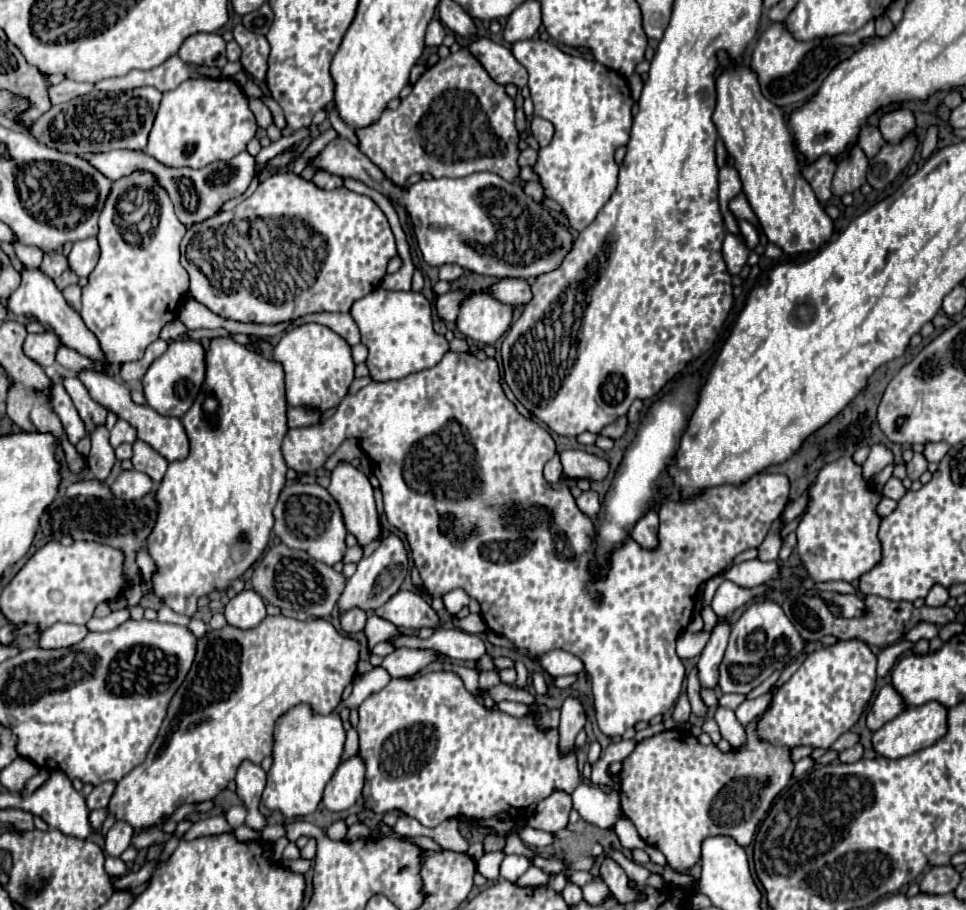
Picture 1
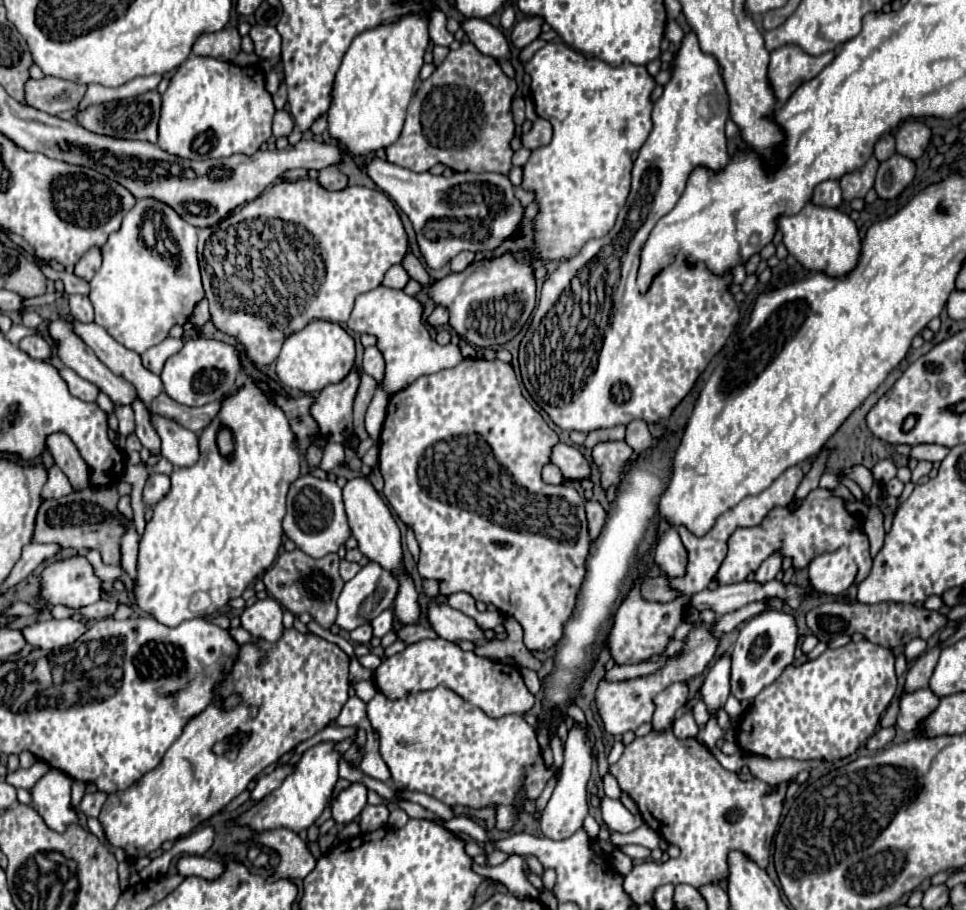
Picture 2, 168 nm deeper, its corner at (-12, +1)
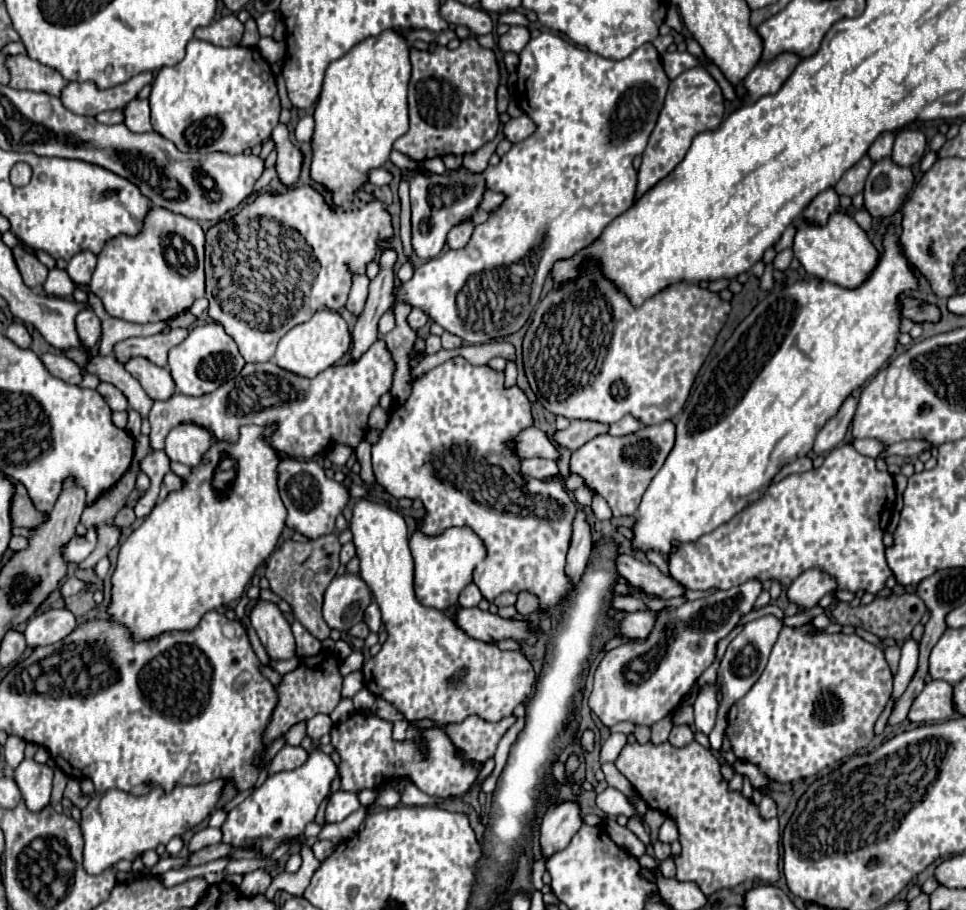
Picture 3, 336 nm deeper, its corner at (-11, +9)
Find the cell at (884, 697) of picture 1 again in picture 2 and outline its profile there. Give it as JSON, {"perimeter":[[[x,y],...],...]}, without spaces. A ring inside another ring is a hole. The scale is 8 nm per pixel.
{"perimeter":[[[920,689],[914,693],[906,693],[902,695],[900,701],[900,713],[898,713],[898,721],[896,725],[902,731],[920,731],[920,723],[936,711],[940,703],[940,697],[934,695],[930,689]]]}

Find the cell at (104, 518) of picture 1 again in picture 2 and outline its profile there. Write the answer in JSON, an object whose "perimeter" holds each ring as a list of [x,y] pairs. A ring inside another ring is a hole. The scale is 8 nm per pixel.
{"perimeter":[[[116,485],[88,487],[82,493],[70,493],[60,499],[42,501],[36,513],[32,541],[34,543],[58,543],[62,547],[74,547],[74,549],[98,549],[106,565],[118,565],[120,563],[120,539],[126,533],[126,529],[120,525],[116,503],[118,503]]]}

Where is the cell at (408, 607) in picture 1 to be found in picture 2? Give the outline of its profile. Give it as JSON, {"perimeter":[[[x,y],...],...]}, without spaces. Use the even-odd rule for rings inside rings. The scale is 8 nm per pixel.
{"perimeter":[[[430,601],[428,619],[432,629],[446,641],[482,641],[482,627],[462,611],[452,609],[448,603]]]}

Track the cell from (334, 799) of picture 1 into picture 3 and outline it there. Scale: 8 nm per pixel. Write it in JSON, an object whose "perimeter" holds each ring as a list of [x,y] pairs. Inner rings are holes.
{"perimeter":[[[349,791],[331,793],[325,819],[327,819],[327,823],[339,823],[345,817],[349,817],[353,811],[357,811],[359,807],[361,807],[361,803],[357,799],[357,793],[349,793]]]}

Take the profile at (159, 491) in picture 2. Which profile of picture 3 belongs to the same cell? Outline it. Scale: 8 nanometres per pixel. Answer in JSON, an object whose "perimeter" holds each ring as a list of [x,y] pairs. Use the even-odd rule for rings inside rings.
{"perimeter":[[[167,473],[163,477],[163,483],[161,483],[161,493],[159,493],[159,499],[163,499],[169,491],[175,491],[181,487],[181,479],[175,475],[175,473]]]}

